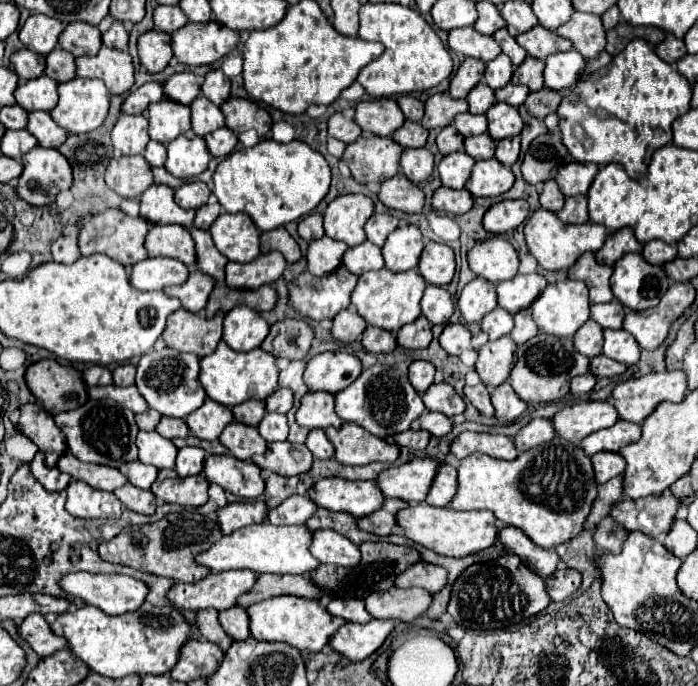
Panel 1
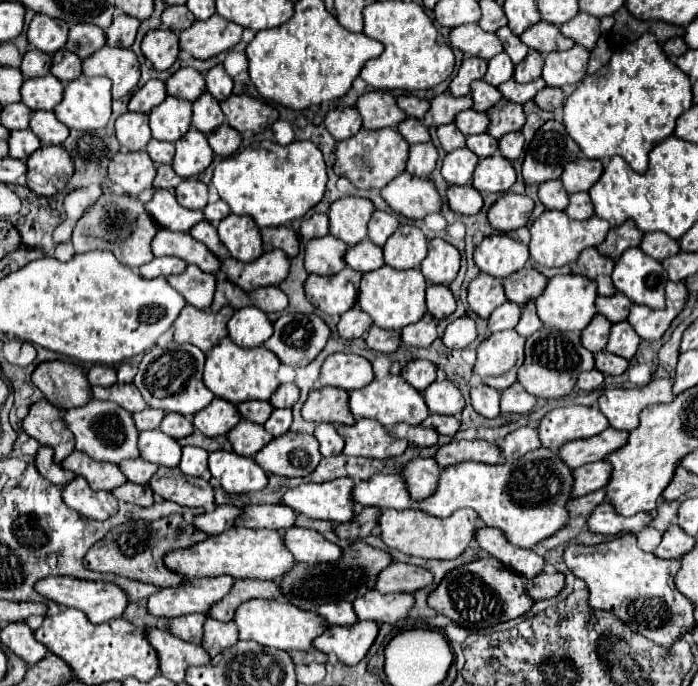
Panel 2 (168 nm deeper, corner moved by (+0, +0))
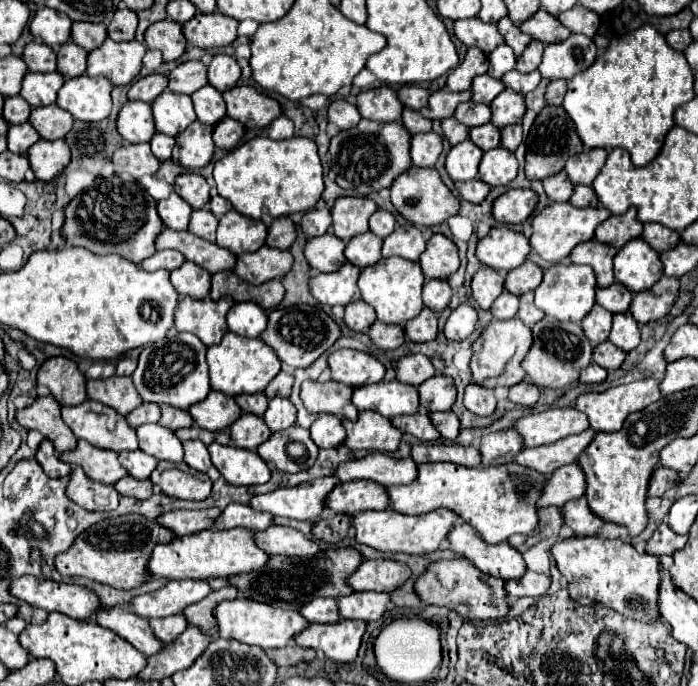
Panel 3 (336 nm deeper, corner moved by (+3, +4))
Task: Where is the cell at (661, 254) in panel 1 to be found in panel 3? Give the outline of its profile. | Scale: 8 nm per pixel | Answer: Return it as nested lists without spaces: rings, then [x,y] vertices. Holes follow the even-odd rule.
[[[645,224],[643,226],[643,234],[641,238],[655,250],[655,252],[665,252],[675,248],[681,240],[679,240],[679,232],[663,228],[661,224]]]

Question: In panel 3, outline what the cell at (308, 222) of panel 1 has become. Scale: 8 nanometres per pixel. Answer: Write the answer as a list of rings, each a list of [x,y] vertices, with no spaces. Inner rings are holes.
[[[309,210],[303,214],[303,220],[301,220],[301,228],[305,232],[307,238],[311,236],[321,236],[325,232],[329,232],[331,228],[331,212],[329,210]]]

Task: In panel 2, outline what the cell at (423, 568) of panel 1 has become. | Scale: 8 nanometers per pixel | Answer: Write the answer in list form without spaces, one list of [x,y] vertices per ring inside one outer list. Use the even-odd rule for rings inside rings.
[[[392,562],[388,568],[384,568],[378,574],[374,590],[378,590],[380,594],[390,594],[390,592],[410,592],[412,594],[430,584],[432,584],[432,574],[426,568]]]

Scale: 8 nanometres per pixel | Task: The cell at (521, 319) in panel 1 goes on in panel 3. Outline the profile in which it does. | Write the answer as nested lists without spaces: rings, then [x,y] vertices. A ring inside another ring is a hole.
[[[527,292],[527,294],[523,294],[521,298],[521,304],[519,304],[519,310],[517,310],[517,316],[521,318],[521,322],[525,324],[525,326],[533,326],[535,322],[539,322],[545,314],[533,304],[533,292]]]

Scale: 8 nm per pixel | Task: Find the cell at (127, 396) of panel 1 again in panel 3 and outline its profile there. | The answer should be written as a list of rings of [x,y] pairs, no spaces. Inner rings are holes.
[[[111,376],[111,378],[89,380],[87,396],[91,400],[99,400],[99,402],[115,408],[123,416],[127,416],[131,410],[135,410],[143,402],[129,376]]]

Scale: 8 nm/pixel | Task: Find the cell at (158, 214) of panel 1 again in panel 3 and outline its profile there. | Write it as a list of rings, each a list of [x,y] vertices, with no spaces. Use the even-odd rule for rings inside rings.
[[[175,192],[169,194],[169,198],[157,202],[157,212],[167,228],[171,230],[187,230],[189,218],[193,208]]]

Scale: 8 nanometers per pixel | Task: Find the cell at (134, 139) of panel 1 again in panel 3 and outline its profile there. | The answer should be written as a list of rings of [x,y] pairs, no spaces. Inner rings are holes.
[[[127,102],[117,116],[119,136],[131,144],[149,142],[155,134],[151,104],[145,102]]]

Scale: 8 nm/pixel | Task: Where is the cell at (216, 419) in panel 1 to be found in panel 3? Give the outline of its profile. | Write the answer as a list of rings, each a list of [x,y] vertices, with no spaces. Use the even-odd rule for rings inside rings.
[[[209,392],[207,400],[189,408],[189,414],[199,428],[219,432],[223,428],[229,428],[239,418],[241,408],[231,396],[225,396],[221,392]]]

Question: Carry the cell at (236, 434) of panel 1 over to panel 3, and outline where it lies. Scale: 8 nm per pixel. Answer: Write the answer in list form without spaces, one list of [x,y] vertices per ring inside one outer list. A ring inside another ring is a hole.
[[[241,414],[231,426],[231,440],[237,448],[255,450],[271,436],[271,430],[263,422],[263,418],[255,414]]]

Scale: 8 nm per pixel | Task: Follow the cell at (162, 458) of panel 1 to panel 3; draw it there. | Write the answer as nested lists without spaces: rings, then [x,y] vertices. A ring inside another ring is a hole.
[[[143,424],[137,428],[137,436],[139,436],[139,450],[147,452],[149,456],[167,462],[183,460],[181,440],[161,424]]]

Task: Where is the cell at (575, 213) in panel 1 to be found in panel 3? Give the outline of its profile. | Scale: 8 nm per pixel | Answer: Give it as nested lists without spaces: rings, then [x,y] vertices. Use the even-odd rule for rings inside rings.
[[[575,186],[575,192],[573,192],[569,202],[573,206],[579,206],[579,208],[583,208],[581,204],[599,204],[597,194],[595,194],[595,190],[591,186]]]

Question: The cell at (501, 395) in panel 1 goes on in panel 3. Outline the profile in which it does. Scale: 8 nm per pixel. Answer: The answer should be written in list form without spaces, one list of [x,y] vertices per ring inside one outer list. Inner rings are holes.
[[[527,378],[509,388],[509,400],[513,404],[527,408],[527,406],[533,406],[537,402],[537,398],[539,398],[539,388],[533,382],[529,382]]]

